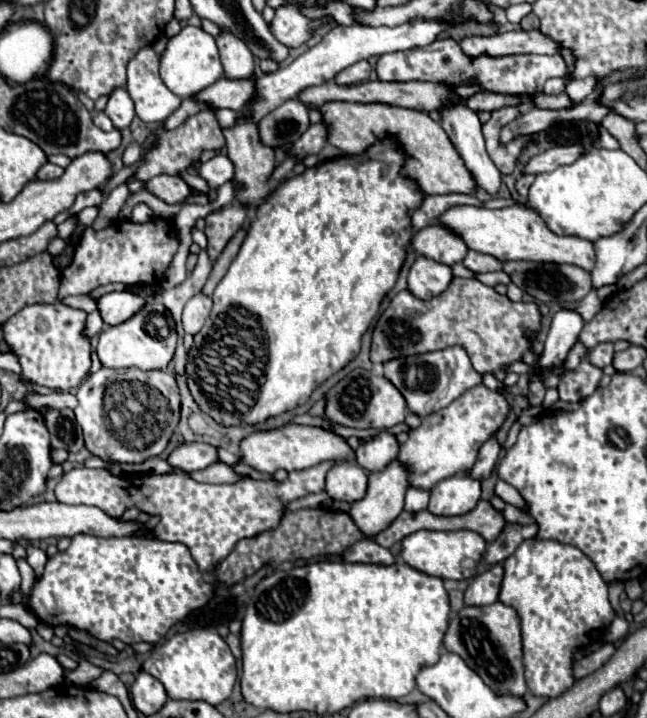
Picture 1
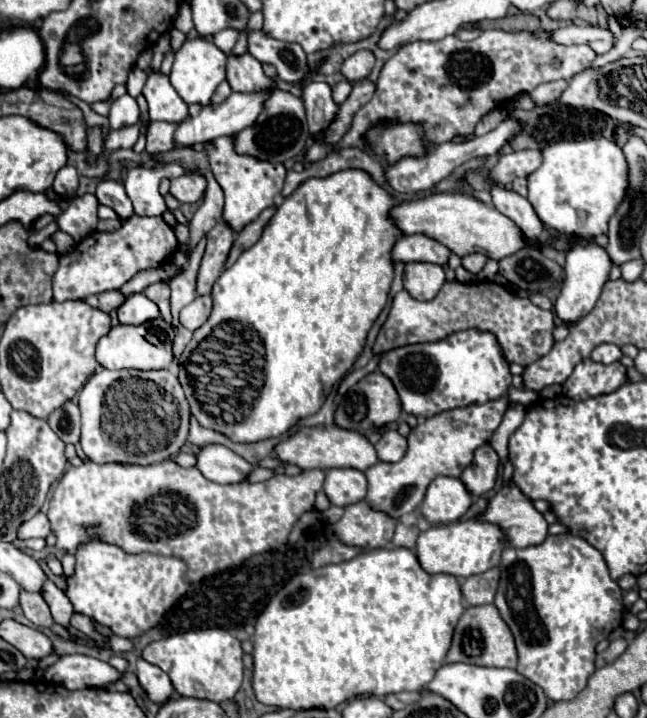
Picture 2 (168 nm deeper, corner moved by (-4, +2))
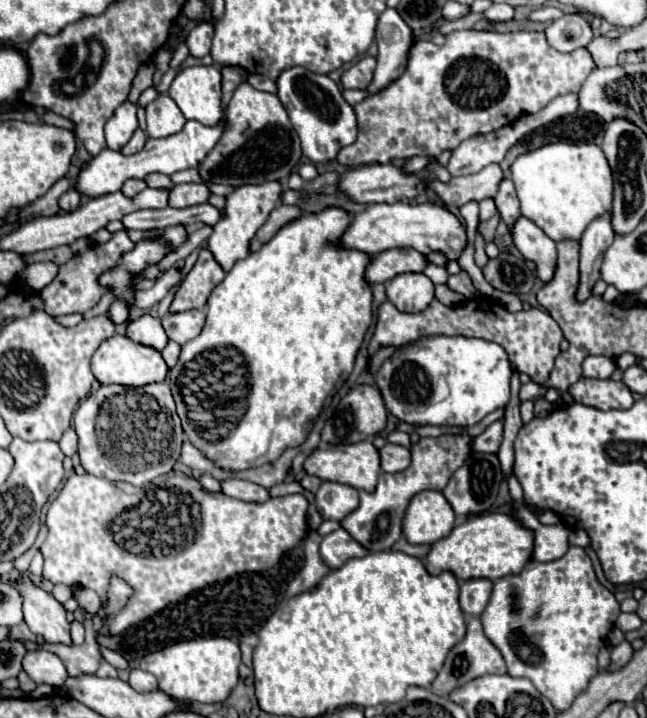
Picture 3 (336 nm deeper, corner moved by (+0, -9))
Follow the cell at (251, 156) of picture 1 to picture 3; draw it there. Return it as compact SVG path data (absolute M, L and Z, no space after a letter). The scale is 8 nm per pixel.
M265 181L259 185L239 185L233 189L233 193L227 195L227 205L221 209L223 217L217 225L213 225L213 233L209 237L209 249L225 271L249 255L249 241L253 239L255 231L267 221L269 213L277 207L281 191L283 189L279 181Z

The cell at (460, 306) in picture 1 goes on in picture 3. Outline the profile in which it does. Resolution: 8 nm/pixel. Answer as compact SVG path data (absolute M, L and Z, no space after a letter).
M475 297L465 305L457 307L449 307L433 299L431 305L421 313L403 313L393 303L387 301L379 307L379 321L375 327L375 335L369 341L369 353L375 355L381 347L399 349L403 345L419 341L421 337L433 337L433 335L463 335L493 341L507 351L513 371L527 373L535 383L543 383L551 373L553 361L559 355L559 343L563 339L559 325L545 311L529 309L511 313L491 297Z

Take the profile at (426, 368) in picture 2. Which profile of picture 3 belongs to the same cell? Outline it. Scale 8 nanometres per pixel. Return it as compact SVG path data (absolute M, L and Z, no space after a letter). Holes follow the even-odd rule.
M427 337L419 339L419 343L409 343L407 347L399 347L377 371L377 387L385 399L387 411L393 413L399 421L411 425L457 425L457 427L471 427L479 423L491 411L505 407L511 397L509 389L511 379L511 365L507 353L497 343L485 339L469 339L469 337ZM439 377L447 379L449 395L447 399L435 403L433 401L433 385Z

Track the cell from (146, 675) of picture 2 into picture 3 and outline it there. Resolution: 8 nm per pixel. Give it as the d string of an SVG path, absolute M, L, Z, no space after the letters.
M131 669L129 683L131 683L131 687L135 687L135 691L157 691L159 689L155 675L151 675L143 669Z

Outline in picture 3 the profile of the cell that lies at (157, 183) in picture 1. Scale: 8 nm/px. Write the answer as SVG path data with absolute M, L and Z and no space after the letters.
M185 183L185 185L175 185L169 191L169 205L171 207L191 207L191 205L199 205L199 203L207 203L209 199L209 189L205 185L197 185L197 183Z

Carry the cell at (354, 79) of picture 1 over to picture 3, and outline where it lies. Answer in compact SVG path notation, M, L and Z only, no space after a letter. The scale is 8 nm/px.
M363 57L357 63L353 63L347 71L341 75L341 85L345 89L365 89L367 83L371 81L375 69L375 59L373 57Z

